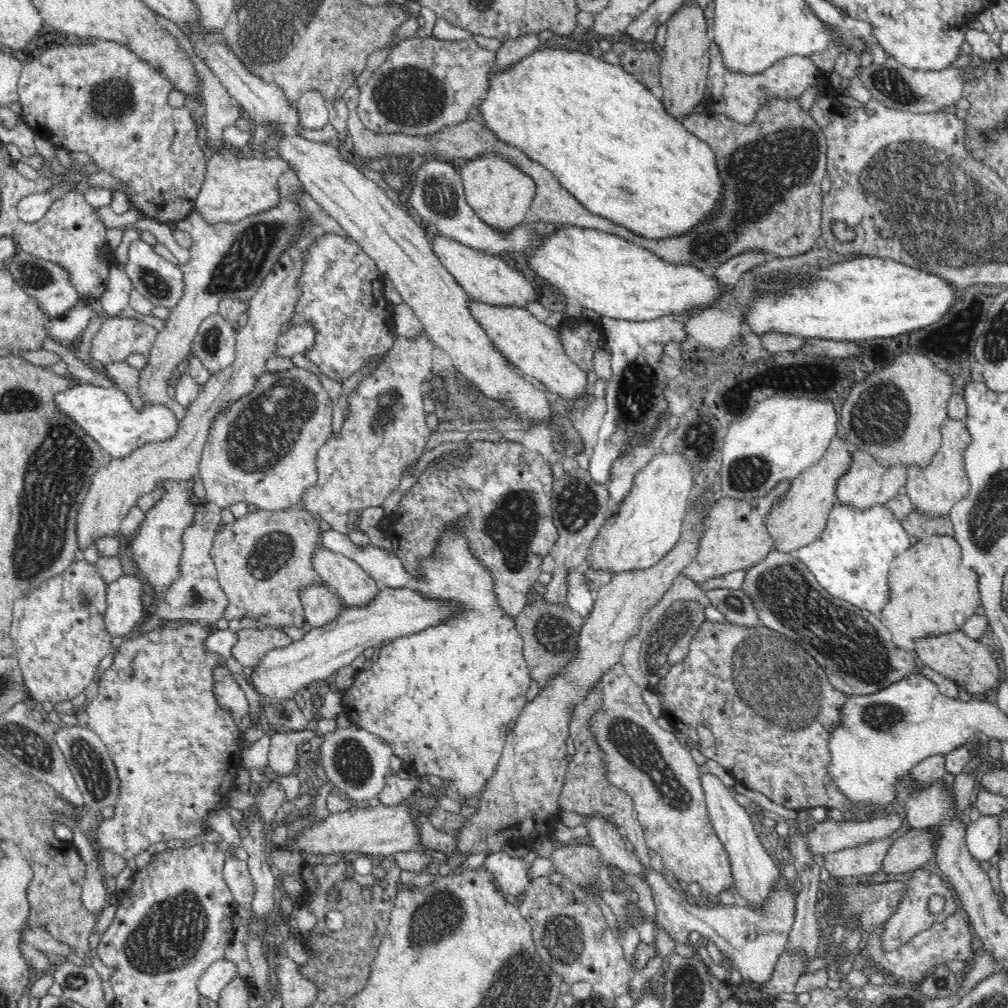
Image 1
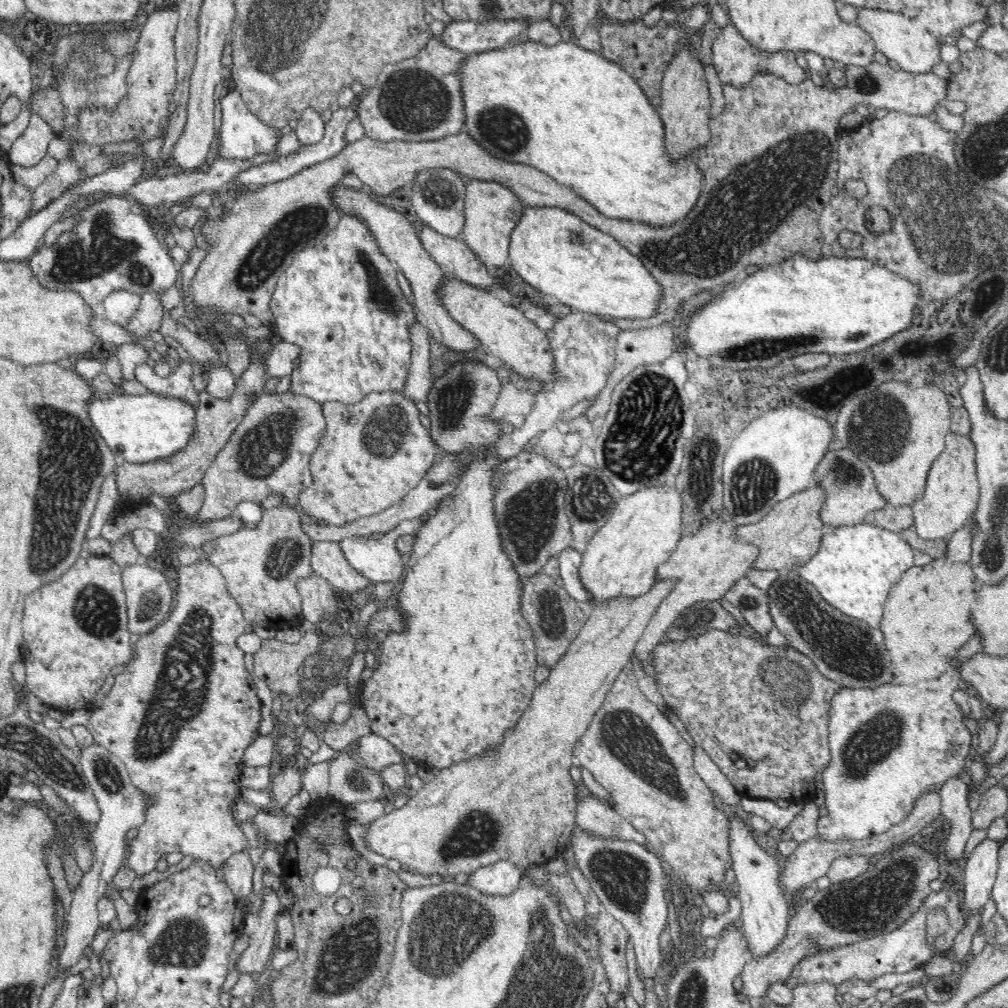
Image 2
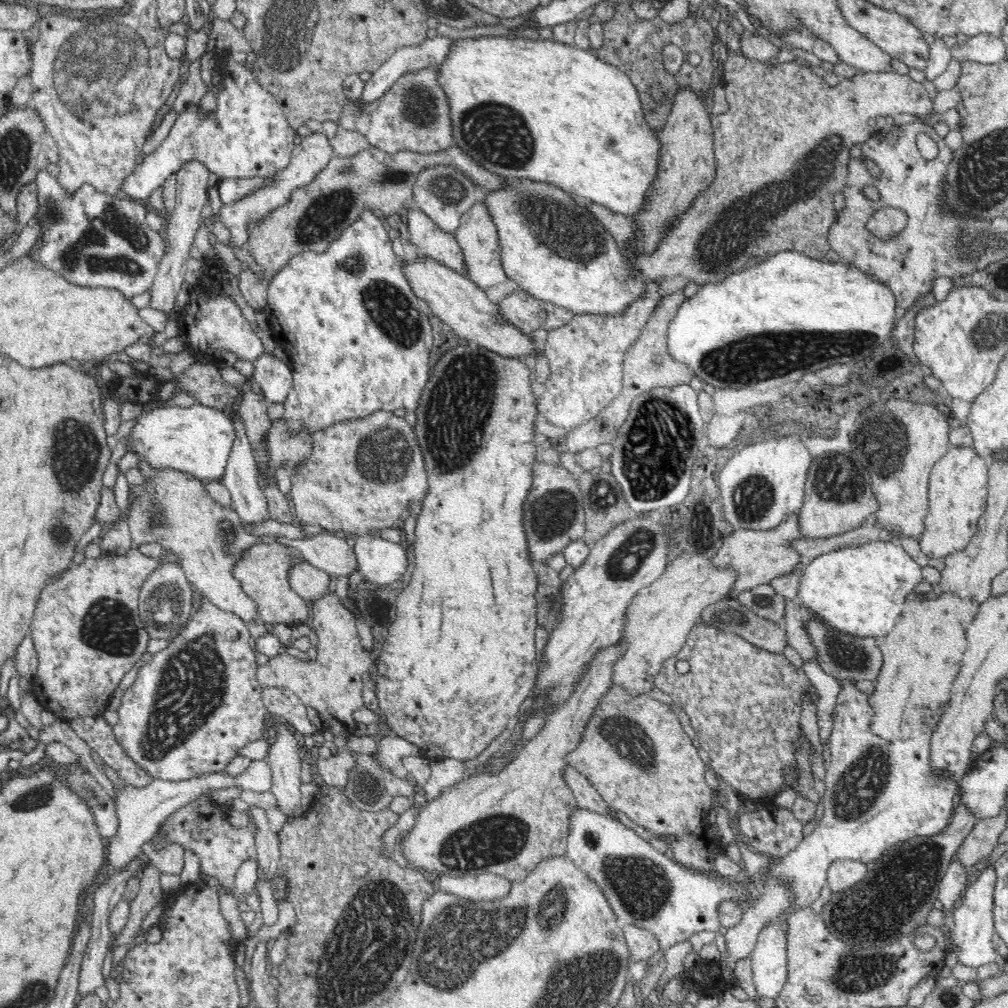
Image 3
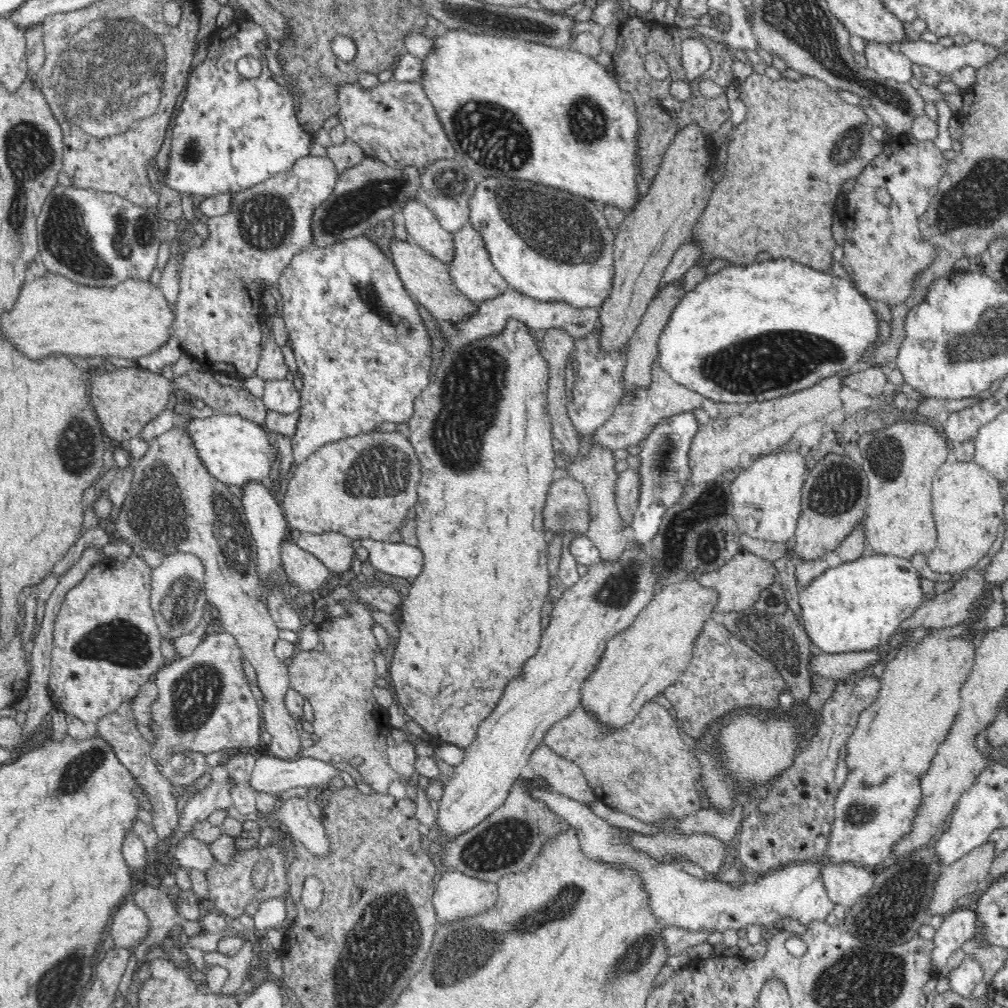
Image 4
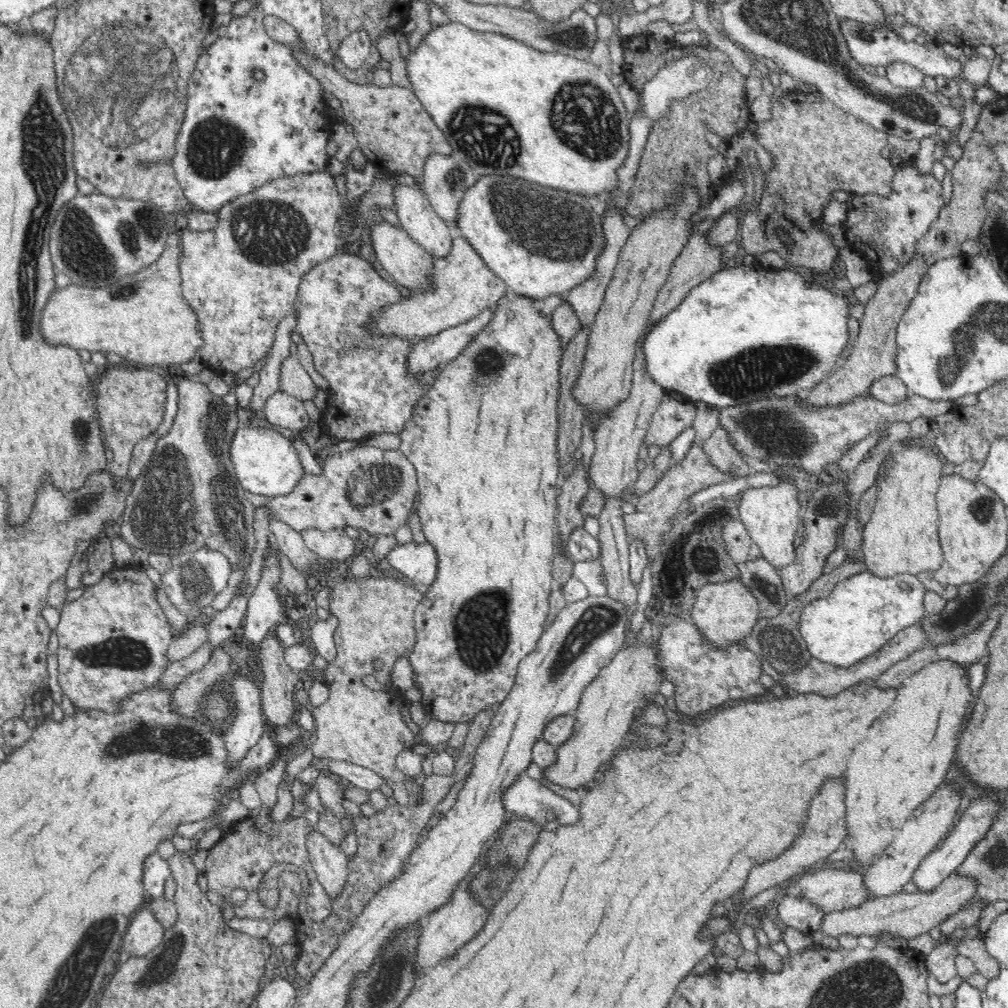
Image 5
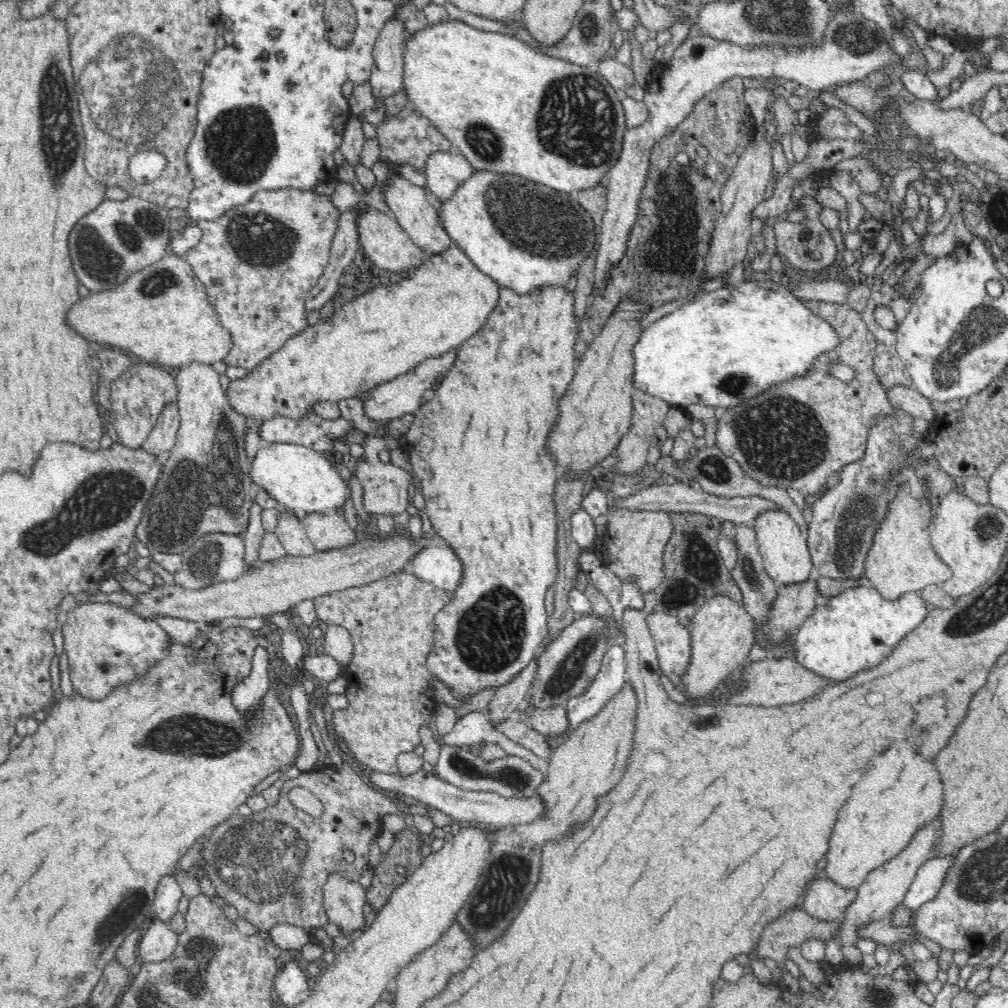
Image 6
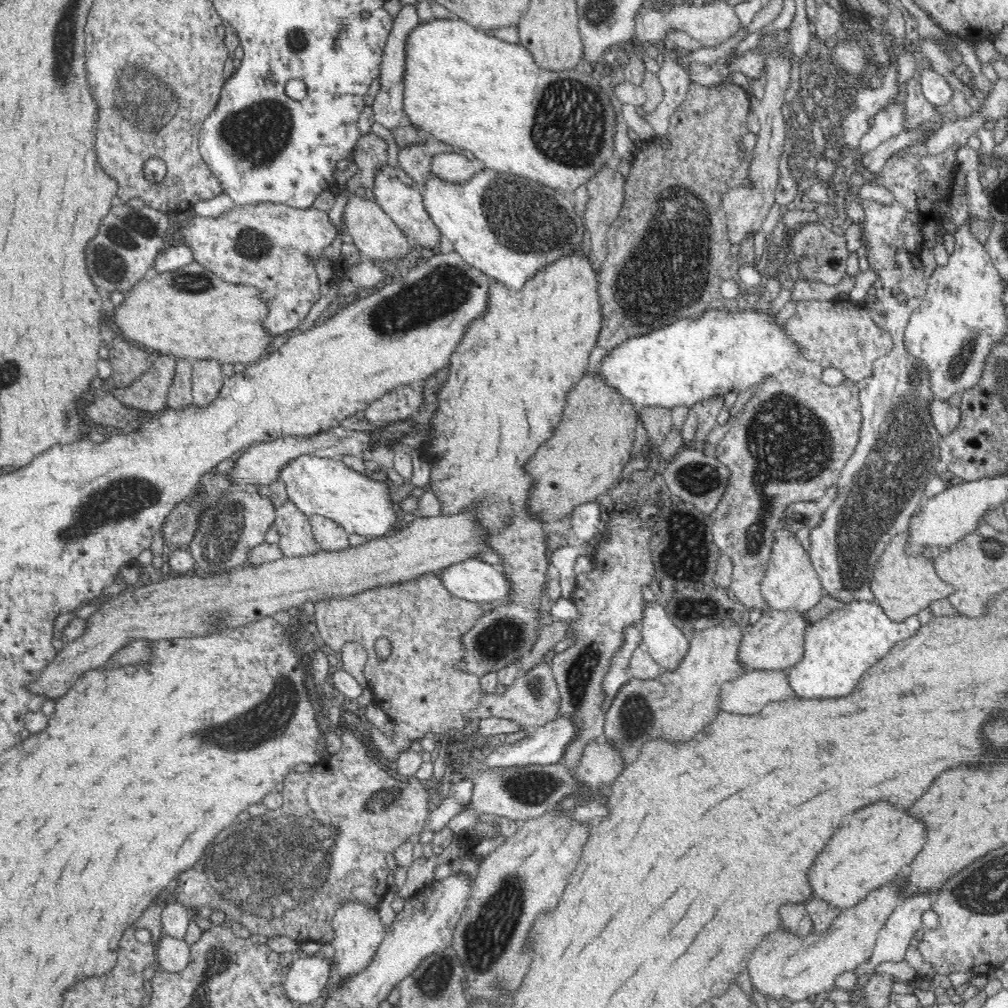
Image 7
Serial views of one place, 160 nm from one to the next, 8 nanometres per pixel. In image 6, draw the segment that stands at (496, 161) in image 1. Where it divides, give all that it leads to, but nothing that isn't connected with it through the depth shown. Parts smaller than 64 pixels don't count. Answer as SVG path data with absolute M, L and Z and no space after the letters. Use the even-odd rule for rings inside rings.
M451 244L444 252L437 255L429 254L426 262L422 263L415 271L410 272L407 279L394 283L392 286L370 287L364 294L356 295L354 300L340 304L331 314L331 319L328 319L328 322L319 322L314 326L308 326L304 331L296 333L275 354L272 354L270 358L266 358L256 370L252 370L242 379L230 381L230 387L226 395L228 403L230 403L232 409L244 418L254 418L256 423L261 424L264 420L270 420L270 418L274 418L278 414L292 420L300 420L306 414L314 413L312 410L313 405L319 401L328 401L337 405L340 400L358 398L363 393L368 393L381 386L384 382L391 381L392 378L416 369L430 358L442 357L452 349L458 350L466 340L469 340L484 326L486 319L499 301L499 290L499 284L492 277L480 272L480 269L466 256L466 253L460 247Z

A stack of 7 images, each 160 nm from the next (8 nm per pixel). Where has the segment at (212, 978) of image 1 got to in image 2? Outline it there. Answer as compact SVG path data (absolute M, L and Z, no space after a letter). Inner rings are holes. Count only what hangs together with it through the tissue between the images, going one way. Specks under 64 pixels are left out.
M264 887L258 893L262 897L262 906L258 914L251 912L243 918L243 932L248 934L248 948L237 960L238 976L242 972L262 972L269 966L272 958L274 937L276 934L276 914L285 909L280 899L270 887Z

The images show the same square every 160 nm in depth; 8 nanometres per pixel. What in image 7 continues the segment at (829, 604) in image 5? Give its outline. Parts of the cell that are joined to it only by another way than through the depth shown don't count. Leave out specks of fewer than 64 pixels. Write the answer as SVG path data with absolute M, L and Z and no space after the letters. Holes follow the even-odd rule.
M856 600L806 628L804 654L787 673L789 685L800 698L848 696L868 668L896 648L900 640L914 636L920 626L917 616L894 622L876 602Z

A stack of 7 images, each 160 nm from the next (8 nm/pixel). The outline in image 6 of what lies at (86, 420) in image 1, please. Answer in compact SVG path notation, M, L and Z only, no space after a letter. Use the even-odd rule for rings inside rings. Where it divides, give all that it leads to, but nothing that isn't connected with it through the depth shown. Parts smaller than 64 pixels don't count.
M287 442L261 443L250 466L250 479L266 490L281 505L303 514L336 513L336 508L348 504L352 491L336 471L331 457L300 444Z

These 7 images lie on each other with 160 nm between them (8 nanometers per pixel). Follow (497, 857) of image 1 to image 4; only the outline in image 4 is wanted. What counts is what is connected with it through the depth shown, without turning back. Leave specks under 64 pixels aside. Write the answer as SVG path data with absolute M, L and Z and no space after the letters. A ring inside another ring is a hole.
M449 870L438 880L431 902L438 924L454 924L462 918L486 912L497 901L498 895L496 883Z

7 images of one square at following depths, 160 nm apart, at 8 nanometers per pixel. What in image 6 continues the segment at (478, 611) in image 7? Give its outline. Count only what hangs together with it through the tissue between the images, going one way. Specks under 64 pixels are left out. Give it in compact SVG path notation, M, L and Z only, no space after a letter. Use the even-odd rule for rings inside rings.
M410 570L402 571L398 574L392 574L391 576L386 576L386 578L380 578L370 584L364 584L364 586L352 586L352 588L347 588L346 590L338 590L338 592L332 594L326 594L323 597L315 598L314 607L316 608L316 614L318 619L318 626L321 628L323 625L328 624L339 624L343 626L350 633L352 637L352 643L354 643L354 658L350 662L347 671L344 671L344 675L347 677L349 686L347 695L349 700L349 707L347 709L332 711L332 724L334 724L334 730L336 736L342 741L338 741L337 745L337 756L352 756L355 760L355 764L360 764L367 769L373 769L381 773L397 774L399 772L397 767L397 756L404 752L413 751L418 744L420 744L420 726L422 724L432 724L434 719L432 719L432 710L434 710L434 704L438 700L434 699L436 696L436 687L439 687L440 679L436 679L436 675L428 669L428 663L426 663L426 658L432 650L432 642L434 642L434 630L436 630L436 623L434 623L437 615L445 608L448 604L450 596L447 592L436 588L432 583L426 582L414 575L414 572ZM530 692L527 694L527 705L516 712L516 718L546 737L558 736L569 727L566 706L534 707Z

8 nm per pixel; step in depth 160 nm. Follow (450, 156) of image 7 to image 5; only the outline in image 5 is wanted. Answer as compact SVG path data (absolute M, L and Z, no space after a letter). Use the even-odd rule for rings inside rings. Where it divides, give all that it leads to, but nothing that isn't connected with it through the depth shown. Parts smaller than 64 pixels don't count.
M431 154L424 164L421 189L436 214L455 231L459 202L478 176L451 155Z

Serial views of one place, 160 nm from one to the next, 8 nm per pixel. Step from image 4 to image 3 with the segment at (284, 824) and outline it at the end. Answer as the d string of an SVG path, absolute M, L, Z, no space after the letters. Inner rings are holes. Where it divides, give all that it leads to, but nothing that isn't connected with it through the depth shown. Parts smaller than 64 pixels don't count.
M269 716L269 725L277 730L264 760L272 769L271 791L278 800L280 811L287 818L293 818L302 805L300 797L300 747L295 733L286 724Z

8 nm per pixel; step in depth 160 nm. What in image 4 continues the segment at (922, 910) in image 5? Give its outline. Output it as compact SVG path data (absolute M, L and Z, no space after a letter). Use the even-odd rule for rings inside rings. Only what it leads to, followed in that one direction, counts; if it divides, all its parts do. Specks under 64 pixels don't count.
M986 840L968 855L952 864L946 864L940 874L937 891L930 898L927 915L930 918L934 914L944 917L950 914L954 906L957 906L957 901L963 895L974 895L980 882L987 881L995 850L994 843Z

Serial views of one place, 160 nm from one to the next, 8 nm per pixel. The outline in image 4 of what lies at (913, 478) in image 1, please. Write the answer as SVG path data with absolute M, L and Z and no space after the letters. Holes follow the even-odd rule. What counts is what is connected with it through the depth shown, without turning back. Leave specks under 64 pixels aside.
M951 458L932 478L932 516L936 523L936 550L928 556L934 572L956 574L974 568L992 548L1004 518L1004 499L997 478L975 460L958 462Z

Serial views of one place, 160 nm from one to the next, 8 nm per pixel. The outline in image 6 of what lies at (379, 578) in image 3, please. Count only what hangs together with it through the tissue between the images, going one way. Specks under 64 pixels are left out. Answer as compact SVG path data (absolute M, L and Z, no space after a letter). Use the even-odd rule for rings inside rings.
M428 546L412 558L408 568L416 577L432 583L442 591L452 593L462 580L464 565L450 547Z

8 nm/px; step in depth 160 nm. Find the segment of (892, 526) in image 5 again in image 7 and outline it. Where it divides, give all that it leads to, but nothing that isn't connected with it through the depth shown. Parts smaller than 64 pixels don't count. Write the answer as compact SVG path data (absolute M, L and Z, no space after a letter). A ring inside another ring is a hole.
M907 530L900 532L888 542L883 554L880 554L872 572L870 588L876 603L894 622L902 622L908 616L917 616L922 610L929 608L934 600L950 596L952 588L937 574L933 561L924 555L913 556L907 550Z

